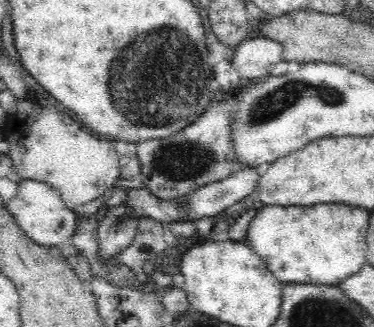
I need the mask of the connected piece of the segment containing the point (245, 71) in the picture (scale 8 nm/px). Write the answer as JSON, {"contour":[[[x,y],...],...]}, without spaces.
{"contour":[[[253,35],[234,49],[231,66],[246,79],[265,78],[270,76],[270,71],[283,60],[283,46],[279,42]]]}

